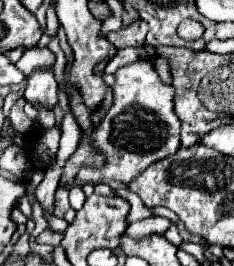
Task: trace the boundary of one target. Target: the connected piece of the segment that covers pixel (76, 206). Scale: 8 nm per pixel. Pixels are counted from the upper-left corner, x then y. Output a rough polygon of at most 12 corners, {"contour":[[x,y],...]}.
{"contour":[[79,186],[69,190],[69,202],[73,210],[81,210],[85,194]]}

